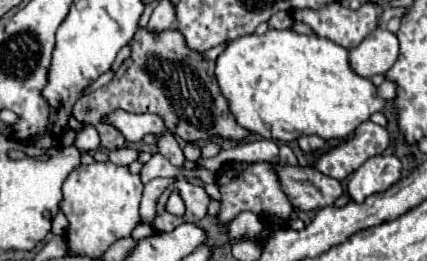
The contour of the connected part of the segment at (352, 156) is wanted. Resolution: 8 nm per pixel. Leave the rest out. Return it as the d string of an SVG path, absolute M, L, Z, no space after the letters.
M367 120L359 124L359 130L355 130L355 134L349 140L321 154L313 166L329 178L345 180L367 158L379 154L379 138L389 138L387 130Z

